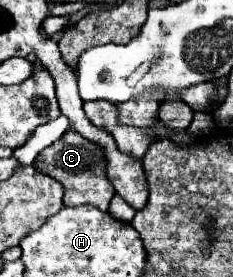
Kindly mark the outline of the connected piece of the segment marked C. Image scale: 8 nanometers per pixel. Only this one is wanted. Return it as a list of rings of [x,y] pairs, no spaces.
[[[67,130],[57,142],[53,142],[51,146],[47,146],[45,150],[41,150],[41,154],[35,158],[33,162],[41,172],[53,176],[55,180],[59,180],[65,186],[65,206],[85,206],[91,204],[99,210],[107,210],[111,198],[115,196],[113,184],[107,178],[107,158],[105,152],[99,144],[79,136],[79,132],[75,130]]]

